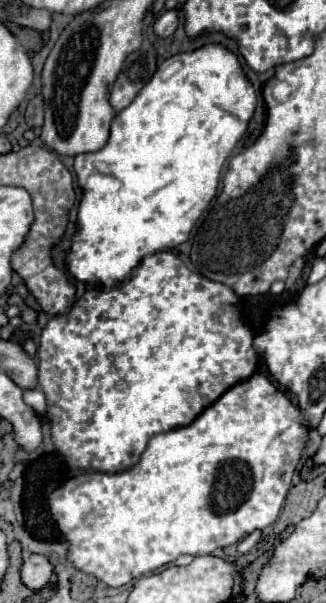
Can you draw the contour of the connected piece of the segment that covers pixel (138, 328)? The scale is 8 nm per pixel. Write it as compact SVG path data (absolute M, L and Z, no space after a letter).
M160 251L160 253L144 257L144 261L136 269L136 275L130 277L128 281L124 281L124 285L120 285L116 289L88 289L66 315L52 317L42 331L42 339L40 339L40 347L38 347L38 357L40 357L38 387L46 395L52 441L54 441L56 451L64 457L64 461L70 467L86 469L86 471L120 473L124 469L130 469L132 465L136 465L136 461L140 459L140 453L144 453L146 443L154 435L190 425L206 407L210 407L230 387L248 379L256 371L258 355L252 349L254 333L242 323L238 303L240 303L240 299L232 289L192 273L172 251Z

